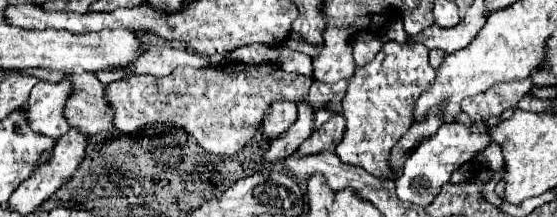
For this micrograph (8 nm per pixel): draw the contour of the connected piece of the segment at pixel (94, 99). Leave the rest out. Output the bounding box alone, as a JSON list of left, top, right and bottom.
[26,69,114,135]

